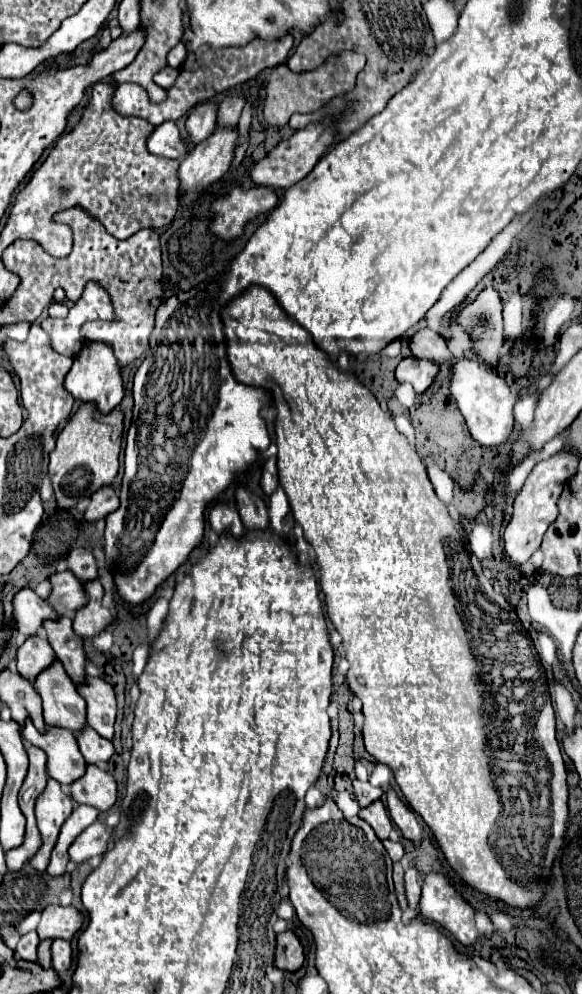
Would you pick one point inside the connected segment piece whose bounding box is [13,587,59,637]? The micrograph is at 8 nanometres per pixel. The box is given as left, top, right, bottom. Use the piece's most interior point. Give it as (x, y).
(30, 611)

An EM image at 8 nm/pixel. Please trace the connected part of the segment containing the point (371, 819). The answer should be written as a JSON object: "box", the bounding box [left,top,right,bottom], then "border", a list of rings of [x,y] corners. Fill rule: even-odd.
{"box":[359,801,393,841],"border":[[[375,801],[369,807],[361,809],[359,817],[373,827],[373,831],[377,833],[377,837],[381,841],[385,841],[389,837],[389,833],[393,829],[393,821],[391,821],[391,817],[389,817],[389,813],[387,813],[387,809],[385,809],[385,805],[381,801]]]}

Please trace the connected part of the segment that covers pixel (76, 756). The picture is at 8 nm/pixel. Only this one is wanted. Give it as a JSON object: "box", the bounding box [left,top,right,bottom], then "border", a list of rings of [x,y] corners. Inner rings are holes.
{"box":[23,721,87,785],"border":[[[27,721],[23,737],[47,753],[47,773],[55,781],[59,781],[61,785],[71,785],[79,777],[83,777],[87,763],[71,731],[47,727],[47,733],[39,733],[33,723]]]}

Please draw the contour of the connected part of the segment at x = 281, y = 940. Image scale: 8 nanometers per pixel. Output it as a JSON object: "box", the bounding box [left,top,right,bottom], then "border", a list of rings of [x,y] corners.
{"box":[275,931,303,971],"border":[[[283,931],[277,935],[277,949],[275,949],[275,967],[281,971],[297,971],[303,965],[303,947],[295,933]]]}

